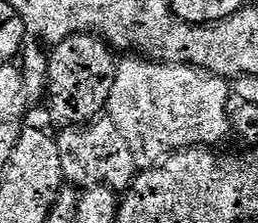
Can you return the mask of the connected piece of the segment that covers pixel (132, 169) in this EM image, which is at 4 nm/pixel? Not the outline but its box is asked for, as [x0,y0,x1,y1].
[56,119,140,195]

